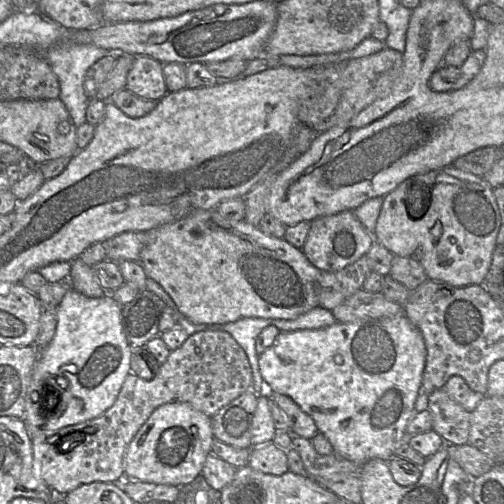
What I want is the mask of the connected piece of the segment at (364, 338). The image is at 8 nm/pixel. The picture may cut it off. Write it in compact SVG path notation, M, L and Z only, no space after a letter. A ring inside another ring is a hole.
M405 314L393 317L362 319L354 322L336 322L320 329L280 331L275 342L258 356L259 371L265 382L265 389L290 397L315 422L317 429L331 443L334 453L358 465L371 459L389 461L395 449L407 440L406 428L415 411L415 402L422 392L422 376L426 364L426 347L421 332L410 322Z

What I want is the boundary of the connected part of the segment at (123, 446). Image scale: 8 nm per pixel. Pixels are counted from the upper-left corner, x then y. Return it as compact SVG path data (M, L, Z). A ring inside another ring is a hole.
M221 330L199 331L189 335L180 347L170 352L153 379L144 380L129 372L115 402L100 416L55 431L30 427L29 438L32 442L33 460L36 461L36 468L42 480L57 496L64 496L80 485L93 482L121 482L125 479L123 467L125 451L139 428L157 407L170 402L186 402L212 417L242 393L251 390L251 386L252 370L248 357L235 339Z

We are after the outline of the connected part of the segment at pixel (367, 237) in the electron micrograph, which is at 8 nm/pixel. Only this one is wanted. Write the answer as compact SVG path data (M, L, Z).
M344 210L311 221L307 238L301 250L316 268L337 272L363 257L374 241L373 235L365 229L353 210Z

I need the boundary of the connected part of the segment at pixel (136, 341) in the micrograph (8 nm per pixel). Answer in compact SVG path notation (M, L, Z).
M142 289L121 308L121 322L132 349L143 348L146 342L160 334L158 329L164 301L152 291Z

